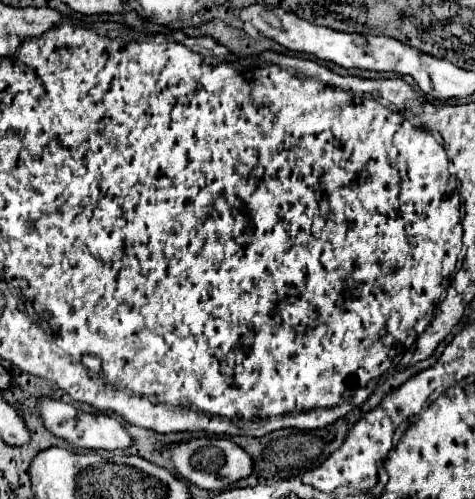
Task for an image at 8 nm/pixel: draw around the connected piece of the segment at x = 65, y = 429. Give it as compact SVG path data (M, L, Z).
M40 398L40 418L46 424L50 432L64 438L72 446L78 448L90 448L90 450L124 450L134 444L130 434L126 432L124 424L118 418L106 416L106 414L92 414L84 412L80 408L74 408L72 404L66 404L62 400L52 398Z

